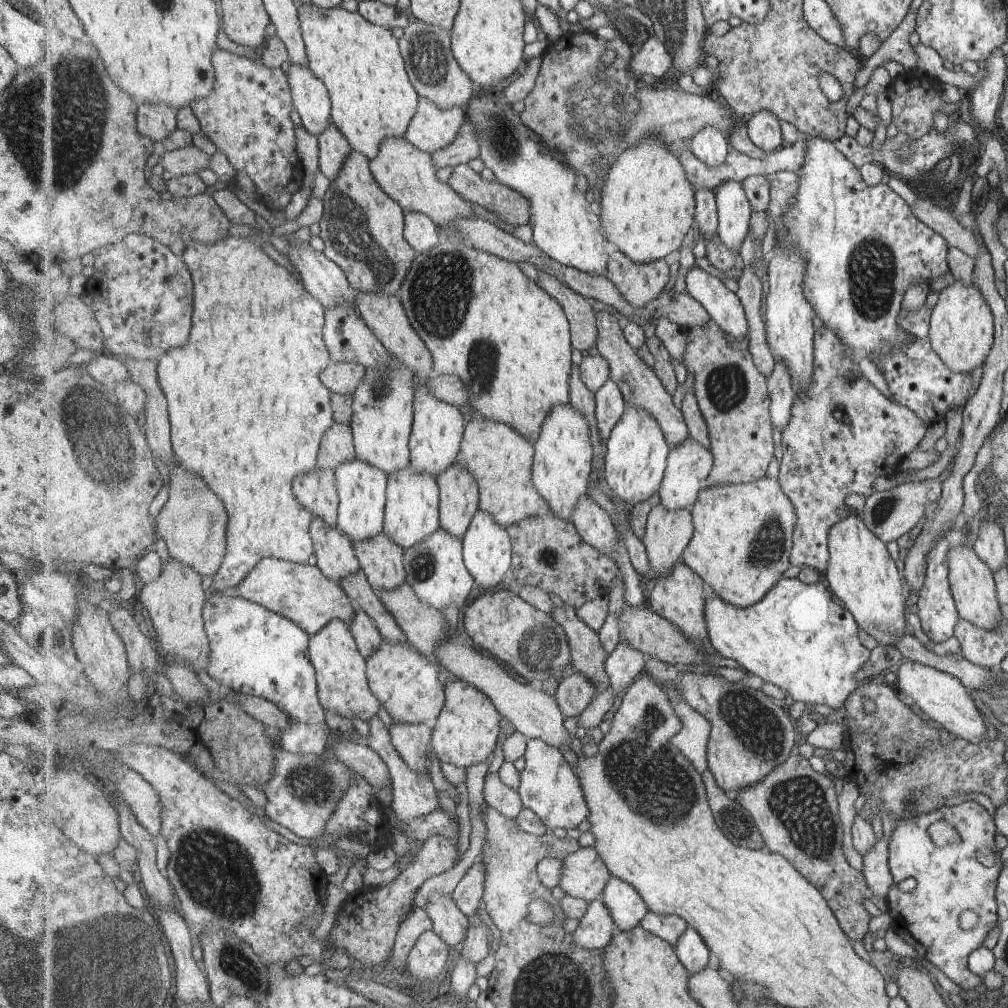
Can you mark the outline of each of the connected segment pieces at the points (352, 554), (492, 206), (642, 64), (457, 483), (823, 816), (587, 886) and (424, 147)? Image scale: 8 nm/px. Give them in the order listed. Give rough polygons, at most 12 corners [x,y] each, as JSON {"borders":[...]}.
{"borders":[[[314,517],[317,565],[340,582],[361,569],[352,538]],[[470,163],[449,184],[513,226],[530,224],[519,191],[485,181]],[[655,33],[632,59],[632,73],[661,76],[673,54]],[[475,475],[438,477],[441,528],[463,538],[480,509]],[[795,751],[735,799],[862,942],[839,782]],[[595,846],[563,859],[559,887],[591,903],[611,877]],[[420,96],[405,138],[434,154],[449,146],[468,120]]]}

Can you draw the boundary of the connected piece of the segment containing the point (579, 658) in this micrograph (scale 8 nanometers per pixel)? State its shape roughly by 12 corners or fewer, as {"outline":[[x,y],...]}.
{"outline":[[569,603],[551,616],[564,628],[573,670],[597,690],[612,686],[605,668],[608,652]]}

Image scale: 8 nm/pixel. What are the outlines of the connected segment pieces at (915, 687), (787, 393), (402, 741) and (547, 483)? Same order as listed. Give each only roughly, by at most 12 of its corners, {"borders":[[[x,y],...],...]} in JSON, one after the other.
{"borders":[[[915,661],[892,687],[956,737],[985,724],[958,678]],[[785,361],[768,379],[774,426],[789,424],[798,396]],[[393,721],[392,743],[403,760],[427,773],[433,725]],[[555,405],[534,447],[534,483],[570,520],[588,494],[588,418]]]}

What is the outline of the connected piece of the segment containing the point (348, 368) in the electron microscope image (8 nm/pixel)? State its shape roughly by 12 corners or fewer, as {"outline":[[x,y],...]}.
{"outline":[[332,363],[322,372],[333,393],[353,396],[366,375],[359,363]]}

